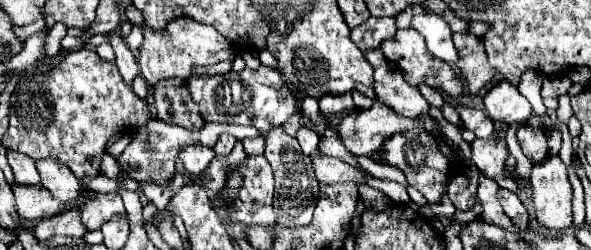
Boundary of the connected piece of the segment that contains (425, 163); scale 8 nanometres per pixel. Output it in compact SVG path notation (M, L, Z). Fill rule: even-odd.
M411 131L411 133L399 133L399 137L391 137L383 143L383 163L393 165L401 169L407 177L407 183L415 187L429 203L439 203L443 195L445 181L451 179L451 159L447 159L433 137L427 137L427 133Z

